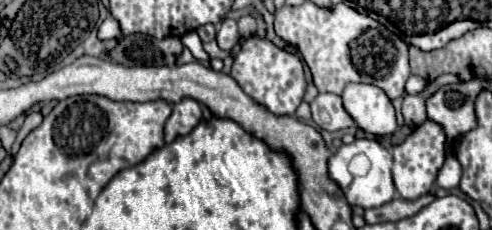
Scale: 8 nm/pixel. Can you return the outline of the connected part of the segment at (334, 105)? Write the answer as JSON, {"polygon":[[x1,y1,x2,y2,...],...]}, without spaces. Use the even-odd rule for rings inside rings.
{"polygon":[[319,93,311,101,311,115,317,127,325,131,339,131,355,125,349,113,343,109,341,97,333,93]]}

